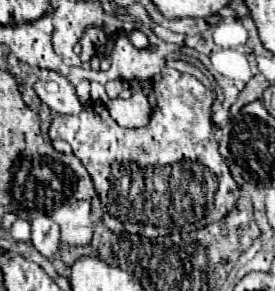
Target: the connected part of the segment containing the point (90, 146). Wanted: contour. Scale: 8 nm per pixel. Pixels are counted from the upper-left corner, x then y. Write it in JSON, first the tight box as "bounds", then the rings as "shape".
{"bounds":[50,68,240,238],"shape":[[[172,68],[162,70],[162,80],[154,84],[153,90],[158,108],[144,128],[122,128],[112,120],[106,106],[96,104],[94,114],[58,114],[50,124],[50,138],[68,142],[76,158],[88,170],[94,182],[94,190],[100,198],[102,222],[110,232],[132,232],[146,238],[158,238],[172,232],[192,232],[224,218],[234,208],[240,196],[240,190],[230,176],[228,164],[218,152],[218,142],[210,120],[214,92],[206,90],[194,76],[182,74]]]}

